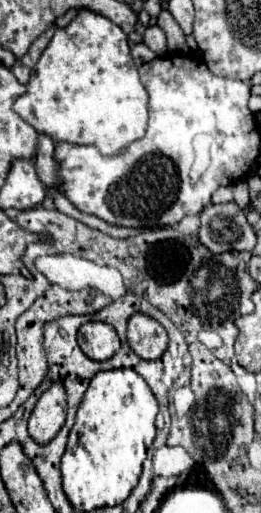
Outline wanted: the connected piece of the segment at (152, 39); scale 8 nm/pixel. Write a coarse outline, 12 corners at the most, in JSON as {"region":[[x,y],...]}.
{"region":[[159,26],[146,27],[143,41],[156,54],[166,54],[166,35]]}

